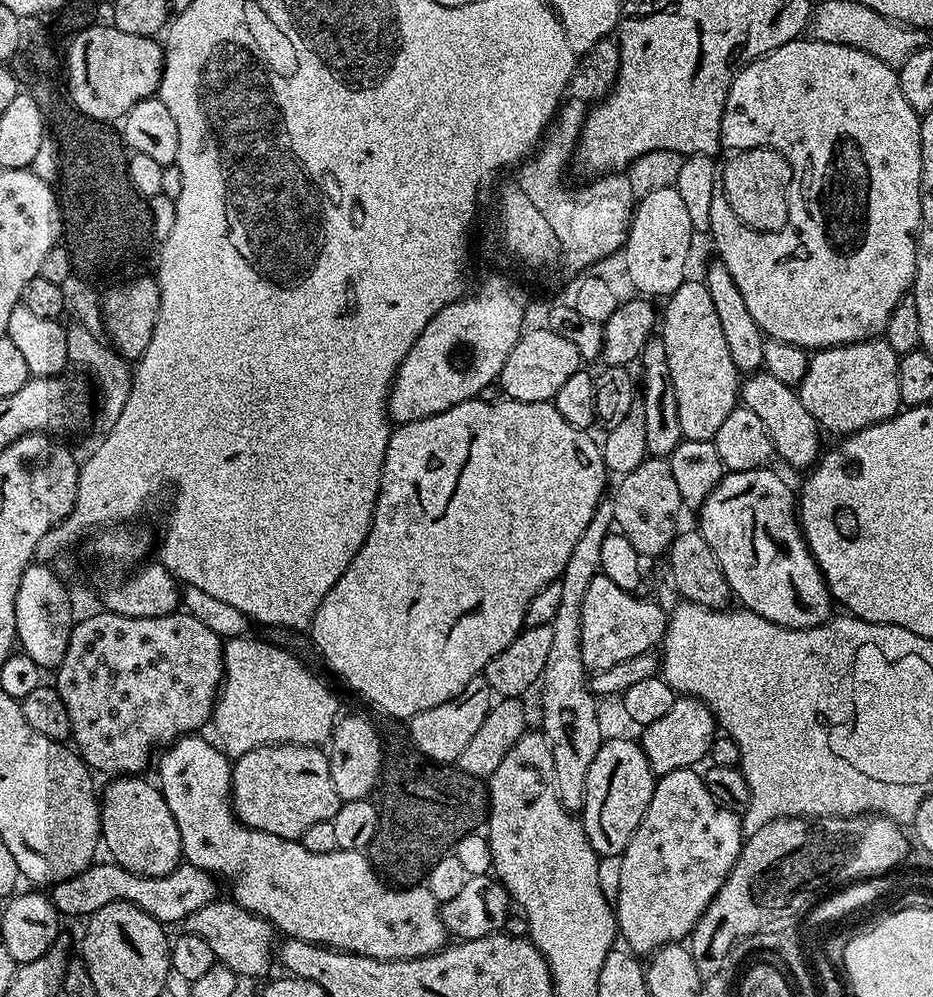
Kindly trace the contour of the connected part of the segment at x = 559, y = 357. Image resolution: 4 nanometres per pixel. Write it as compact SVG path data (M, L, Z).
M540 326L533 332L528 330L521 335L514 350L510 350L510 358L506 358L506 366L502 366L498 383L503 395L509 400L551 401L566 382L566 378L581 371L581 368L582 361L573 344L567 338L551 332L548 327Z

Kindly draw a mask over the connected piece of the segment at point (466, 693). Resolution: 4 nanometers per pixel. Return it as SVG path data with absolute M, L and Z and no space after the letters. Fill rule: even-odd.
M483 675L476 676L470 682L466 682L466 687L463 690L458 690L458 694L454 694L454 698L441 702L438 706L430 706L430 710L422 710L417 716L411 717L410 739L412 745L422 754L426 754L426 758L436 760L440 764L456 764L459 756L469 745L470 738L473 738L474 734L481 729L482 722L485 721L493 705L494 693L492 687L487 684Z

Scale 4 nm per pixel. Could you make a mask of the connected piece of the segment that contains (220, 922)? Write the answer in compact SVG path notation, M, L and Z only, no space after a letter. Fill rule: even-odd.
M217 898L211 900L200 910L194 910L192 916L188 916L182 922L187 931L192 932L202 942L207 942L210 950L214 950L217 961L229 967L237 977L250 976L261 978L274 968L274 929L268 921L260 916L248 912L236 904L231 898Z

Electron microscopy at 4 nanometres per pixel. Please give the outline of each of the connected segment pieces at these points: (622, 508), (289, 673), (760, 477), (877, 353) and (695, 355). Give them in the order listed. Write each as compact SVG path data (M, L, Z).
M648 456L640 466L621 475L616 493L610 496L612 519L618 532L630 540L641 557L663 557L677 534L676 519L682 513L678 482L674 482L674 470L670 470L667 459Z
M229 639L224 646L222 683L210 721L216 727L219 747L235 758L263 744L323 745L338 719L335 694L290 653L272 644L247 644L245 640Z
M771 467L741 472L725 471L718 486L698 509L700 524L698 531L714 550L722 570L726 574L731 595L741 600L749 612L758 614L780 628L817 628L833 615L834 601L828 592L824 575L816 565L816 560L804 541L804 534L798 519L798 500L788 489L788 484L772 472Z
M882 338L813 351L808 357L806 374L798 385L802 406L827 431L829 428L839 434L851 434L874 426L901 411L899 365L900 357Z
M685 279L684 284L667 297L665 304L668 305L662 308L662 339L666 346L670 378L674 382L674 398L678 402L678 422L682 426L682 437L686 440L715 441L722 422L726 422L726 414L730 414L738 406L742 387L741 373L734 366L734 358L730 358L726 338L722 335L722 322L714 311L710 290L706 290L706 286L699 279Z

